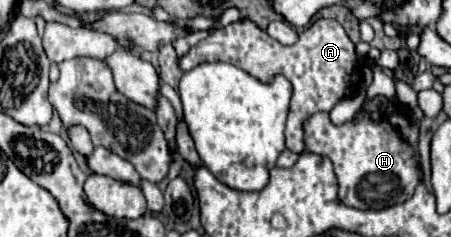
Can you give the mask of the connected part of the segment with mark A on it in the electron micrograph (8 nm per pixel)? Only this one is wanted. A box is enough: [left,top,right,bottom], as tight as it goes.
[179,18,371,154]

